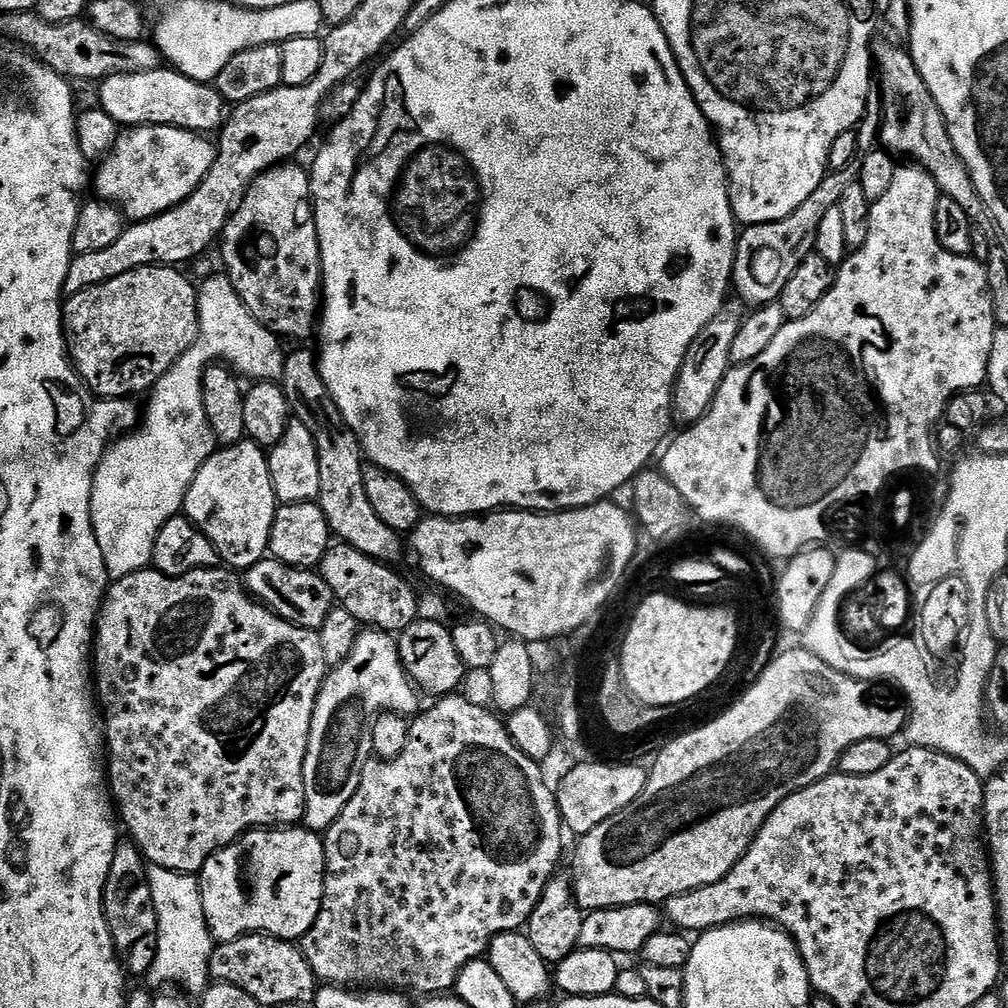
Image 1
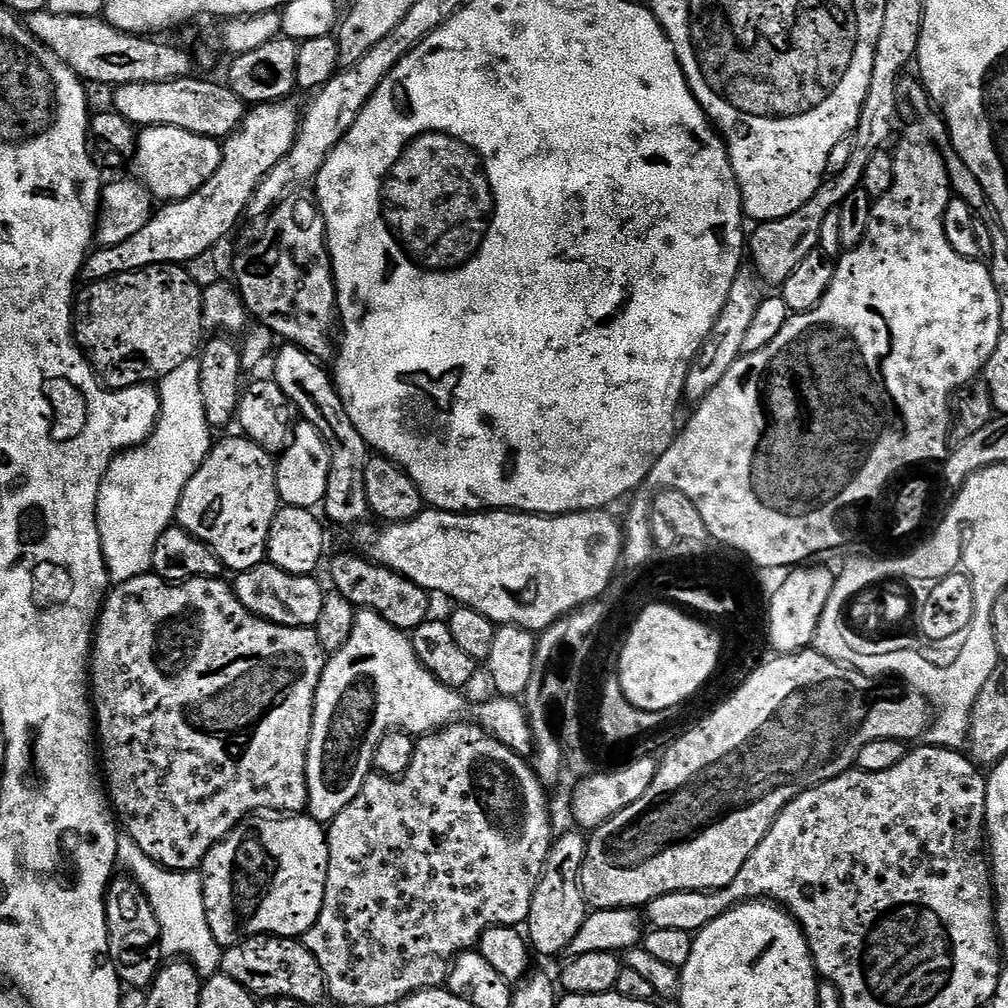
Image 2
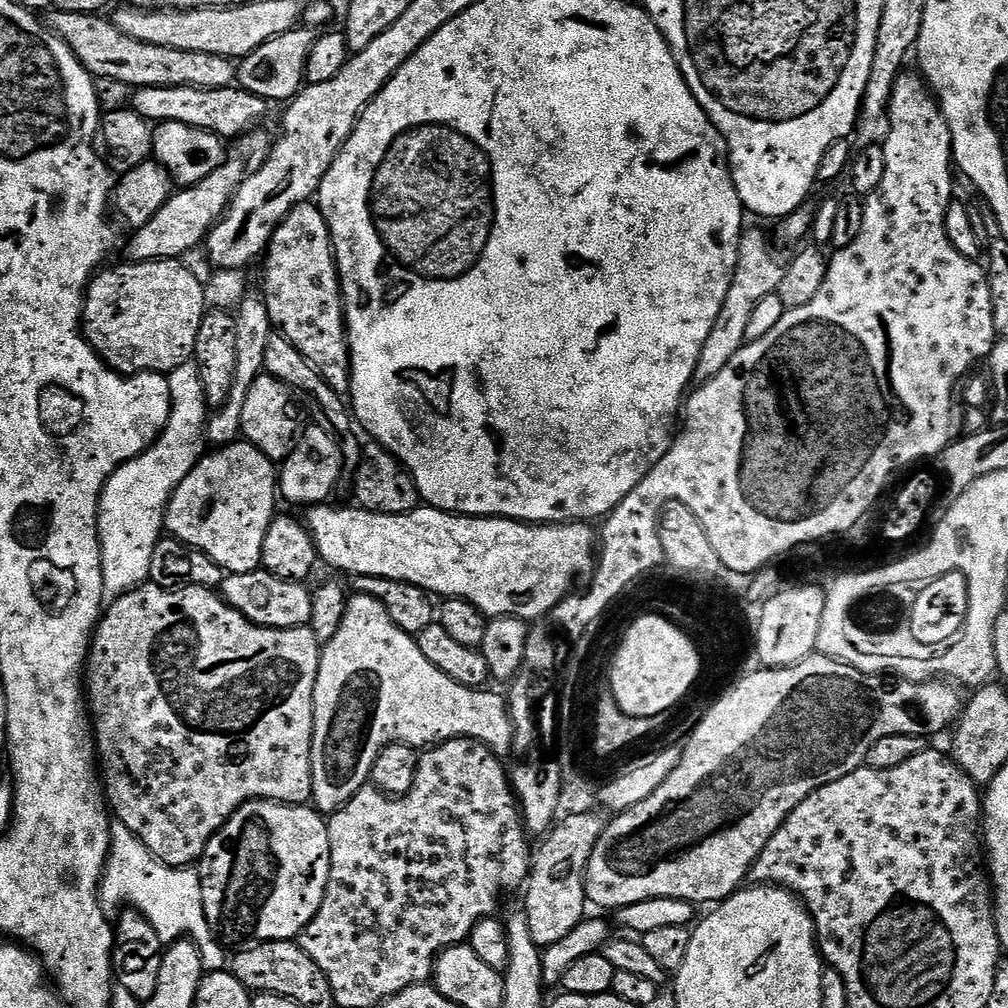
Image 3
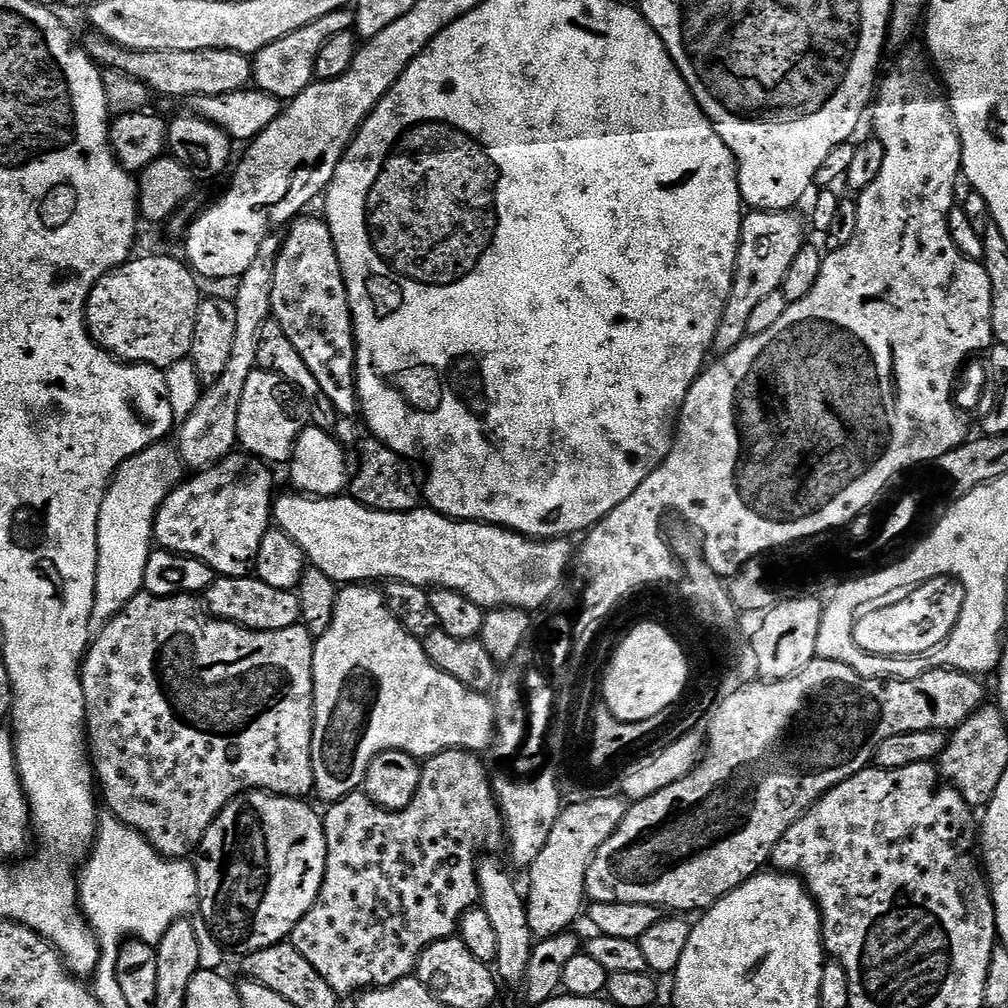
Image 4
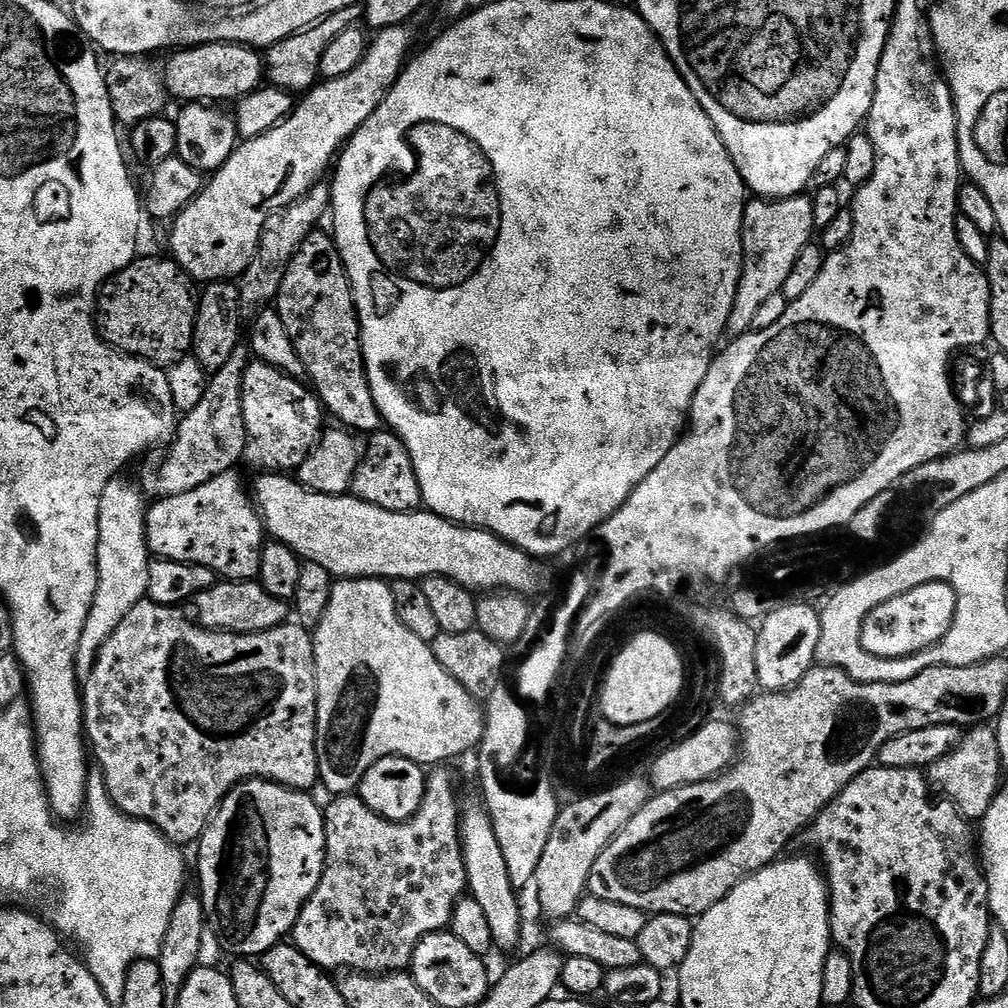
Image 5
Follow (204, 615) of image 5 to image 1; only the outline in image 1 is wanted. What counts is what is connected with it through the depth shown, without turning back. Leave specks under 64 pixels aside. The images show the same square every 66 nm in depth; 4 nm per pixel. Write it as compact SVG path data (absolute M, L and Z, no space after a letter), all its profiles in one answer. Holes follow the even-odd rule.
M265 558L247 569L242 576L244 587L269 610L300 628L318 630L326 622L326 614L334 606L334 597L330 586L320 577L319 571L307 568L291 568L281 560Z

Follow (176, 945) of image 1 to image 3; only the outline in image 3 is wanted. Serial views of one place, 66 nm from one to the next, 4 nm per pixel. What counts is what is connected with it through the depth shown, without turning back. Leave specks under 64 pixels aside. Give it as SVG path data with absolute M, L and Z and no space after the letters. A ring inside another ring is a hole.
M116 822L111 825L112 829L112 845L108 851L108 863L104 865L104 874L100 877L100 903L105 909L119 909L121 906L131 906L135 911L141 912L148 919L150 926L154 926L154 930L158 934L158 938L165 945L173 944L175 940L191 938L198 946L198 950L204 959L204 966L208 972L219 972L225 967L226 956L224 960L224 952L221 941L208 924L208 919L204 913L202 906L202 886L200 885L200 873L195 867L186 868L167 868L163 862L154 859L150 854L150 850L146 850L146 846L140 841L136 835L130 830L126 830L126 826Z

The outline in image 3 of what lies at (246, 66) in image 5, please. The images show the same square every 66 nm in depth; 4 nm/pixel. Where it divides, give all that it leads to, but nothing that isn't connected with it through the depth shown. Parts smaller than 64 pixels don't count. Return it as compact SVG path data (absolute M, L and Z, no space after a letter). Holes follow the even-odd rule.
M52 10L47 13L46 23L74 50L78 62L96 80L115 78L116 81L128 85L129 89L137 88L231 88L237 83L237 61L218 54L202 54L198 50L170 50L170 46L154 46L150 42L138 42L138 38L130 38L130 34L122 34L111 19L100 14L70 14Z

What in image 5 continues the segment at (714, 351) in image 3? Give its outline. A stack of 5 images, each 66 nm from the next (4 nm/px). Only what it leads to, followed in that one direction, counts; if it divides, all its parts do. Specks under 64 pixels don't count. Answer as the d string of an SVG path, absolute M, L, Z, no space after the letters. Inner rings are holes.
M801 194L799 196L791 196L785 200L752 198L745 203L744 265L742 266L742 274L740 275L738 290L734 298L734 306L730 310L730 318L728 319L727 335L729 337L744 336L747 332L753 331L752 323L754 322L754 314L762 307L762 302L767 302L774 294L783 292L784 283L790 274L791 268L794 267L794 261L798 258L798 254L802 254L802 250L813 239L816 231L817 227L814 222L811 195Z

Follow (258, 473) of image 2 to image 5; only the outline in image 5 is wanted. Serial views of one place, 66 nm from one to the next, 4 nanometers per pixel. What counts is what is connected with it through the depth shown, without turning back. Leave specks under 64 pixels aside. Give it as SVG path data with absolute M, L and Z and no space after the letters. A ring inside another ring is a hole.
M235 471L222 472L189 492L157 499L144 517L144 537L149 553L161 560L206 566L220 578L256 580L260 575L260 552L266 543L266 529L249 489L248 492L244 489L236 475Z

